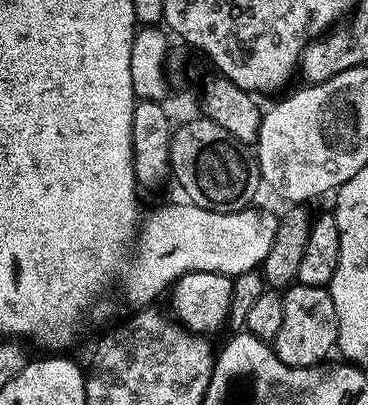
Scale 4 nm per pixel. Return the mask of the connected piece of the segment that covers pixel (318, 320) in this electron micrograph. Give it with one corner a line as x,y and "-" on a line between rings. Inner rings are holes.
295,284
281,295
283,302
283,320
280,332
272,341
275,356
284,364
304,368
325,363
331,353
335,353
338,344
338,321
336,304
332,304
329,289
324,286
304,286

